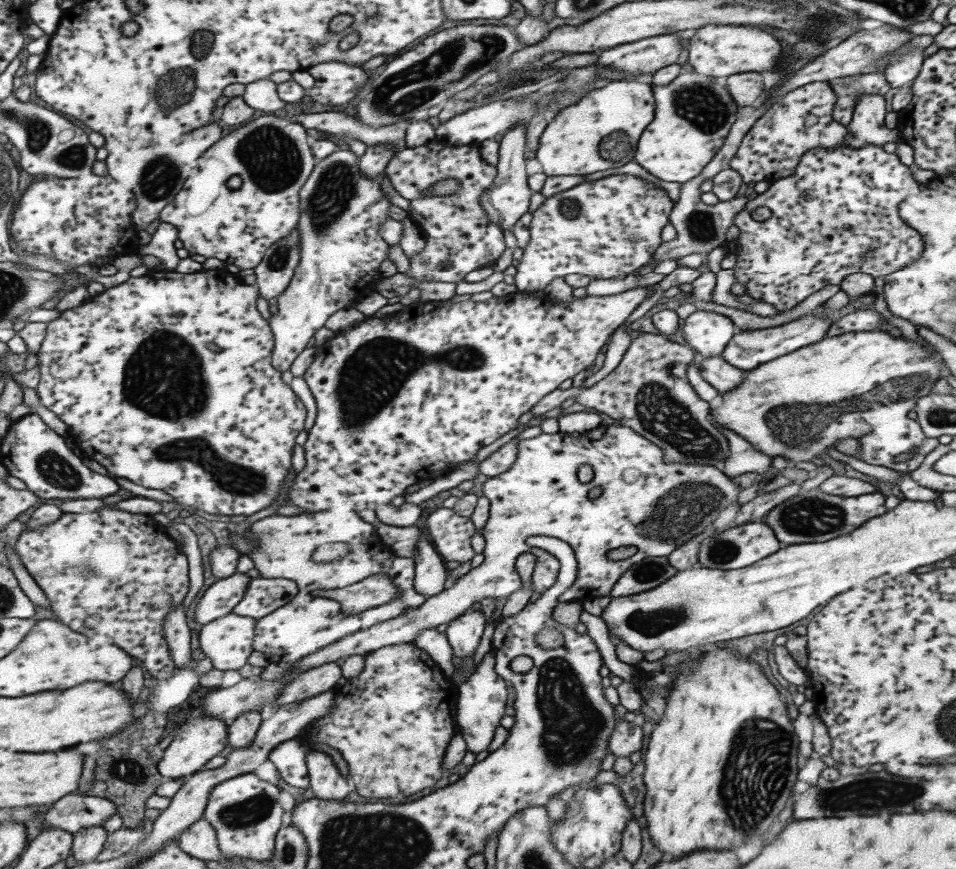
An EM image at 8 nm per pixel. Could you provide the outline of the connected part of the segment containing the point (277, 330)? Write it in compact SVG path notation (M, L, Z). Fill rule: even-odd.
M339 150L333 152L333 154L329 154L329 156L326 156L321 160L315 161L310 175L305 179L303 186L301 186L299 189L298 199L299 218L296 224L296 229L298 230L299 234L299 262L293 269L294 273L290 278L288 285L281 291L281 294L276 296L277 313L273 315L271 314L267 320L273 337L273 347L270 354L270 365L273 366L273 369L279 372L285 372L289 369L296 356L305 349L307 342L311 340L311 336L315 334L316 330L319 330L319 328L323 326L325 320L327 320L327 318L329 318L333 312L337 312L337 310L341 310L341 308L349 308L358 301L357 298L359 298L359 296L354 295L356 289L361 288L362 285L365 287L372 286L377 281L377 279L381 276L379 272L379 265L381 262L383 262L383 260L386 259L388 253L388 244L381 238L379 231L380 226L384 224L384 222L386 222L386 220L389 218L387 216L387 207L391 202L381 190L380 182L377 180L377 178L367 178L365 175L360 173L357 165L357 158L349 150Z

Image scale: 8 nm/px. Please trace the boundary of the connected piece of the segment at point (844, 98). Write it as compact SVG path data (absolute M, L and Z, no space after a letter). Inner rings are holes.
M873 72L840 76L829 80L829 84L836 94L831 118L844 127L848 126L853 105L861 95L883 95L890 88L883 73Z

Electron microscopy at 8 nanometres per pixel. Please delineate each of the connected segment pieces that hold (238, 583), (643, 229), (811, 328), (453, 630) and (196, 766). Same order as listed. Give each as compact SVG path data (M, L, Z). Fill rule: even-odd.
M233 573L227 578L217 579L199 598L193 610L193 622L205 625L217 617L231 613L232 606L238 603L251 579L245 573Z
M618 173L594 181L581 181L573 188L545 198L532 212L529 241L522 248L522 256L514 274L516 290L541 293L551 280L565 274L581 274L591 280L607 280L633 274L634 270L645 266L651 260L653 252L661 244L659 232L668 223L672 203L657 184Z
M810 313L795 321L790 321L776 327L754 330L745 329L744 331L736 330L719 356L721 356L725 363L746 373L761 364L821 340L830 326L827 316L825 318L817 318Z
M471 608L448 623L445 637L451 647L453 656L462 661L468 661L469 656L473 655L479 638L481 638L485 618L481 611Z
M201 713L193 719L191 723L187 723L185 729L181 733L173 736L171 742L163 751L161 759L156 762L158 773L167 779L182 778L190 776L194 772L205 768L205 764L209 759L213 759L223 748L225 748L227 738L227 726L220 718L214 716L205 716Z

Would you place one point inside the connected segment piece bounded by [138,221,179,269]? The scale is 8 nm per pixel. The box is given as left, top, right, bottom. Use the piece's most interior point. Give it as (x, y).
(160, 245)

